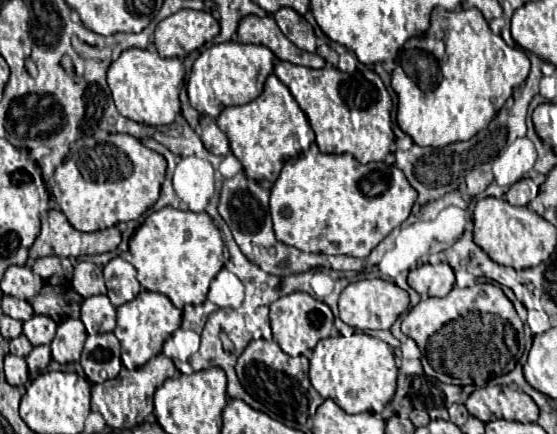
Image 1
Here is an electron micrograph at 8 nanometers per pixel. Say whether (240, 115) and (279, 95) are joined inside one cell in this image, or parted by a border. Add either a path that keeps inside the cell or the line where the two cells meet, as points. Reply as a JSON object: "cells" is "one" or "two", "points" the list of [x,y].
{"cells":"one","points":[[248,122]]}

